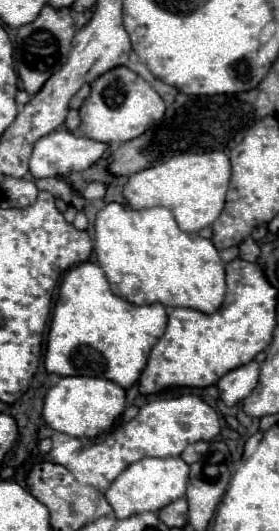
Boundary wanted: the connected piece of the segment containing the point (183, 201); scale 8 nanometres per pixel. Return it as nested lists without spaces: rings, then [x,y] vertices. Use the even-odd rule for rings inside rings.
[[[213,150],[203,154],[177,154],[175,158],[153,166],[151,170],[141,170],[133,174],[123,186],[123,196],[127,204],[135,210],[163,206],[175,214],[175,220],[183,232],[199,232],[205,226],[211,226],[223,206],[225,194],[231,178],[231,164],[227,154]]]

